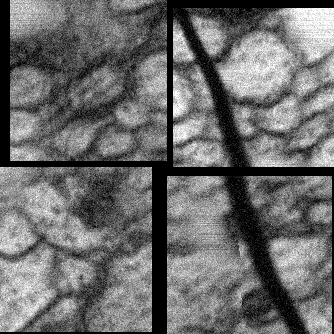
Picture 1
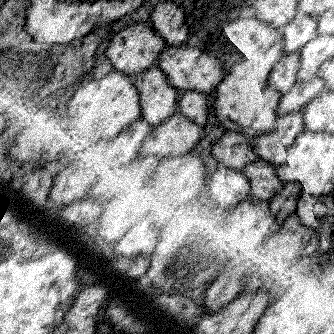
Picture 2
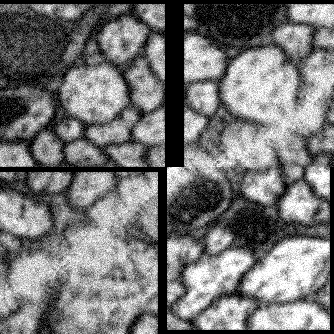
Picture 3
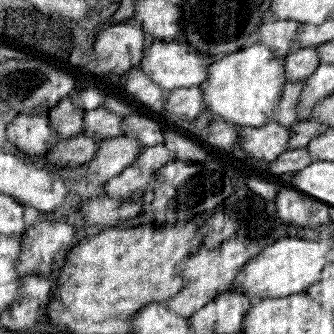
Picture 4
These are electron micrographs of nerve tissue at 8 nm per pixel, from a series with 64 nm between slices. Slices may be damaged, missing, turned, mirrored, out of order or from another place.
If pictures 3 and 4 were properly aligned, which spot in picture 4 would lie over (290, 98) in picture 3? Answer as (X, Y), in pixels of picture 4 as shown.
(275, 99)

